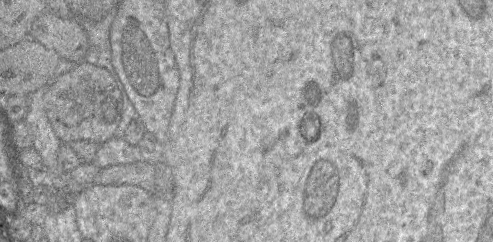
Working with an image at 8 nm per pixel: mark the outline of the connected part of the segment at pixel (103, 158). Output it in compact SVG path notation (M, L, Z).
M113 137L101 144L93 163L99 169L103 169L113 165L129 164L143 160L154 164L156 157L158 157L157 151L142 151L137 145L129 144L124 138Z

